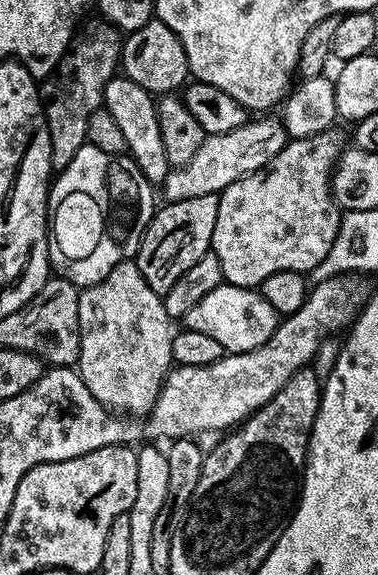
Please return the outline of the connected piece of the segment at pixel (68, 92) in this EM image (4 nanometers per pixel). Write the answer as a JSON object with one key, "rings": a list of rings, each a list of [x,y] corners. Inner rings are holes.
{"rings":[[[98,22],[78,33],[67,47],[66,54],[41,84],[43,113],[49,130],[51,171],[58,174],[73,162],[77,150],[87,143],[89,118],[103,107],[103,88],[114,80],[121,64],[124,37],[113,24]]]}

